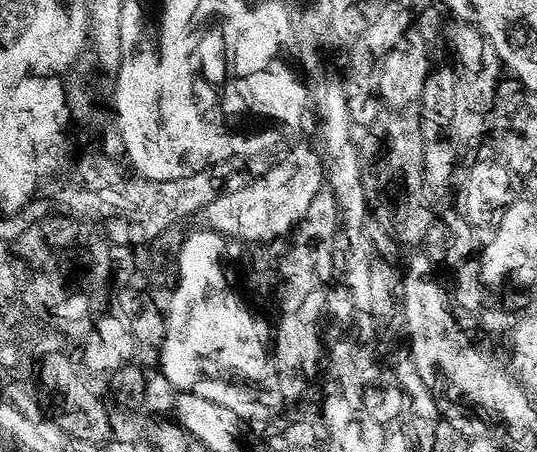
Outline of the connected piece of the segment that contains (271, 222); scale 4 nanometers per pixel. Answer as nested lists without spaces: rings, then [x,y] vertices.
[[[296,145],[281,161],[272,161],[268,170],[258,175],[246,187],[239,191],[230,191],[218,195],[214,203],[210,203],[202,211],[203,224],[213,232],[219,233],[225,239],[240,241],[239,243],[263,243],[265,241],[277,241],[280,237],[287,237],[295,229],[296,224],[310,211],[310,207],[317,204],[322,190],[326,185],[324,171],[324,158],[319,152],[316,153],[308,145]]]

